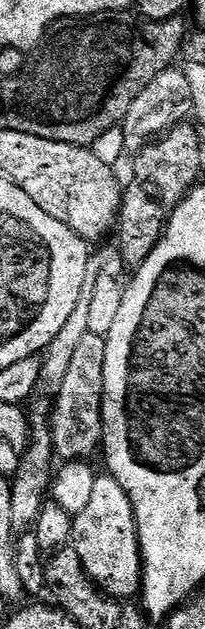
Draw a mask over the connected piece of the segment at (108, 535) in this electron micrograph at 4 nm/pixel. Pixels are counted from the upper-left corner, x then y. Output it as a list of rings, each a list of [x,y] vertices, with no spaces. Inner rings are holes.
[[[109,473],[99,474],[96,486],[92,488],[92,498],[88,500],[88,506],[80,514],[73,516],[73,520],[72,550],[80,553],[88,577],[97,585],[99,591],[109,598],[133,600],[142,589],[142,545],[138,540],[138,521],[134,516],[134,506],[120,481],[116,481]]]

